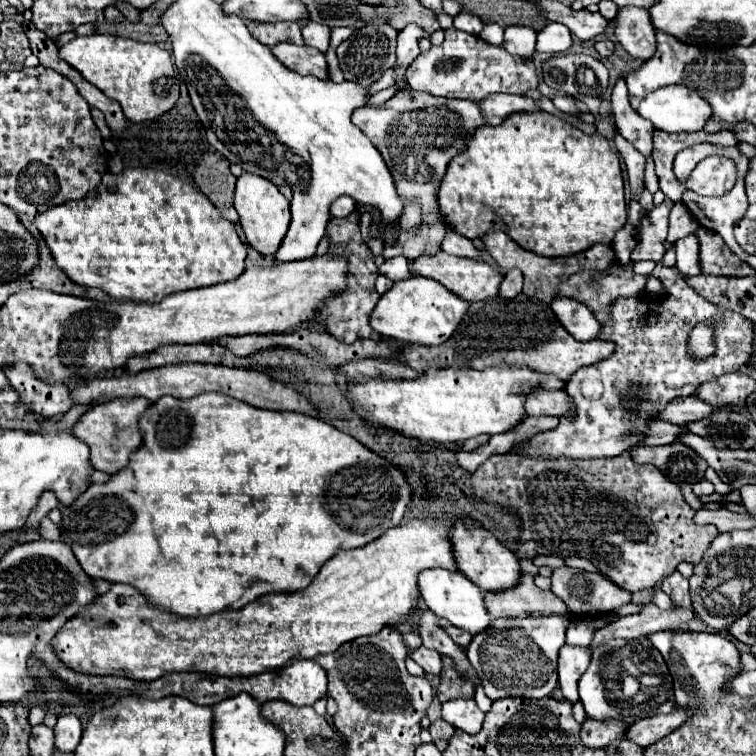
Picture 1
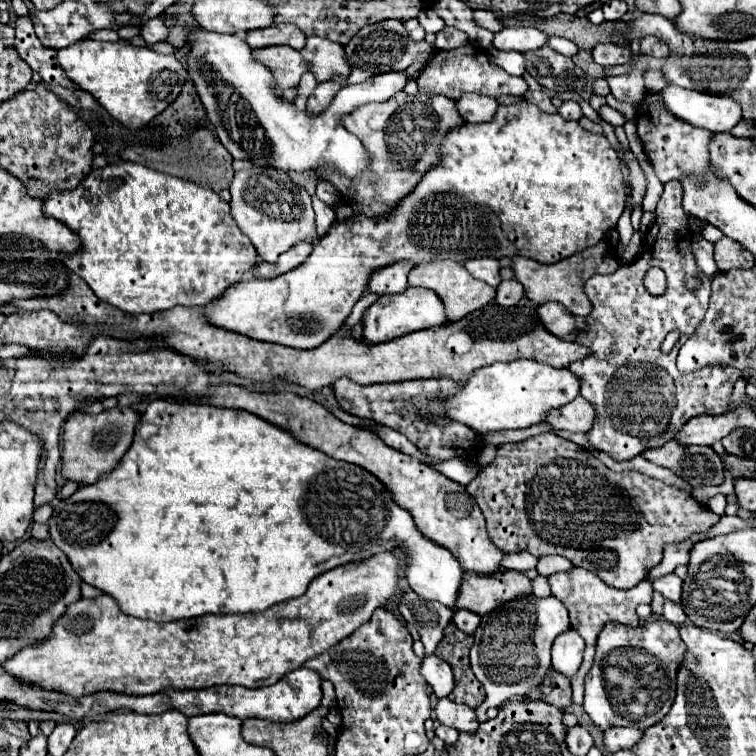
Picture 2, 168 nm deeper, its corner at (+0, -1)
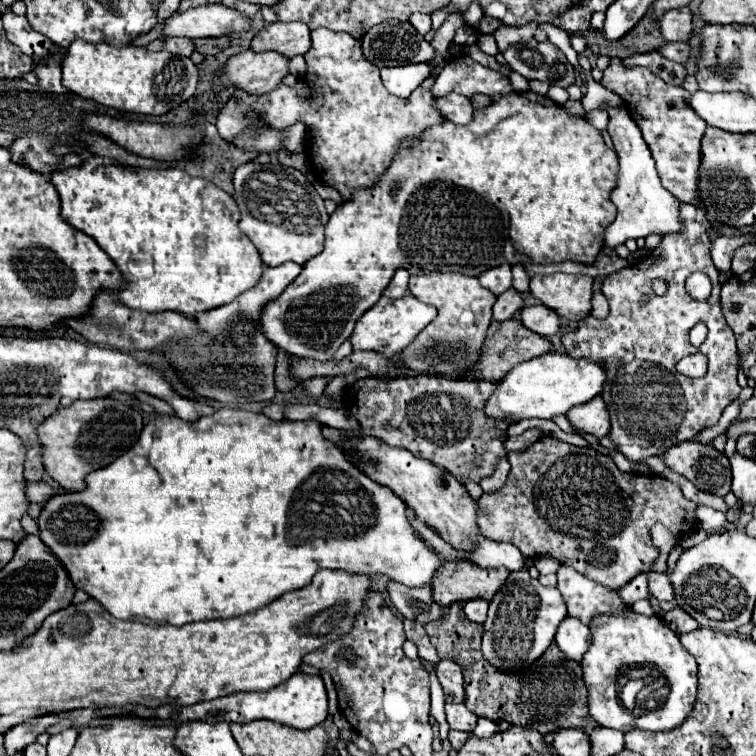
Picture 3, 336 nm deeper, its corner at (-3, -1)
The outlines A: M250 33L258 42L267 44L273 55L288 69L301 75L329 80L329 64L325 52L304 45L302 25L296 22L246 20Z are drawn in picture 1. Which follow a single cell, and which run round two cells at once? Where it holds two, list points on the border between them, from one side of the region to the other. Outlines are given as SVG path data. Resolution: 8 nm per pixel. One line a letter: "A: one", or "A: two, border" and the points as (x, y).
A: two, border (303, 45), (284, 41), (278, 42), (271, 48)

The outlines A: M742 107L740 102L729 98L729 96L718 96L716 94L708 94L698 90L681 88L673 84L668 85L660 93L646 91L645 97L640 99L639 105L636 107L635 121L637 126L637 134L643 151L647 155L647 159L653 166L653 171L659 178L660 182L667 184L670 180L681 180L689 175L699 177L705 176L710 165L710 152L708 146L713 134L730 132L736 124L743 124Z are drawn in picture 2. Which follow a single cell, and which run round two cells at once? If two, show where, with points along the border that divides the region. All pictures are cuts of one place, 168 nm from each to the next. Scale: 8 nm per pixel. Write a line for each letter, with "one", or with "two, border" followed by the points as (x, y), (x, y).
A: two, border (660, 93), (661, 102), (669, 111), (692, 125), (707, 129), (712, 134)

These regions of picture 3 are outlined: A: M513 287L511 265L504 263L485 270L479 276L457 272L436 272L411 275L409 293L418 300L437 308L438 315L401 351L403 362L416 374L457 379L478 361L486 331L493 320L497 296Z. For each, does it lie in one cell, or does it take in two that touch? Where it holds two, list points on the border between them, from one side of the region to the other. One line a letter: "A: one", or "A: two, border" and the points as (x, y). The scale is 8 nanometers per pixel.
A: two, border (477, 277), (479, 283), (496, 297)

